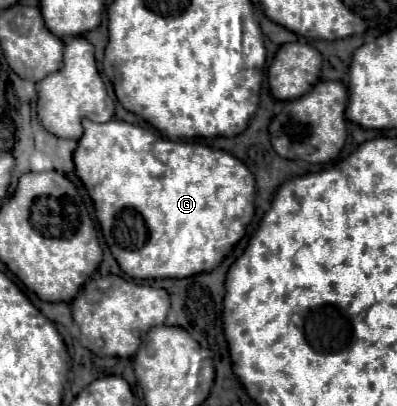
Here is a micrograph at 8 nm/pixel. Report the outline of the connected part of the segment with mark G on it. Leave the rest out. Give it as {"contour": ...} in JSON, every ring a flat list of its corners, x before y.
{"contour":[[85,119,83,129,85,129,85,133,79,139,79,145,77,145,75,153,73,153,75,171,77,171,79,179,83,181,87,193,91,195,93,203,95,203,95,215,97,215,103,237,105,237,107,245,109,245,113,257,117,259,121,271,127,273,129,277,133,277,133,279,185,279,185,277,193,277,197,273,213,271,246,235,246,230,256,210,256,182,254,176,251,175,251,171,237,157,233,157,231,153,203,144,196,144,192,141,172,141,153,133,153,131,149,131,149,129,143,129,139,125,131,125,131,123,125,123,125,121,119,121,119,119,111,119,107,123,93,123,93,121]]}

